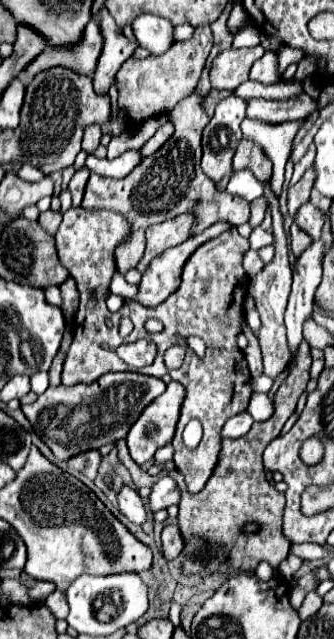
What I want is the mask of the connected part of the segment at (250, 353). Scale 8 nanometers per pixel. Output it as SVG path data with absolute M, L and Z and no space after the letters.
M246 321L244 326L245 336L249 338L249 346L245 350L245 358L247 358L247 364L249 364L249 370L251 370L251 376L257 378L263 374L263 364L261 364L261 352L259 352L259 342L257 342L257 336L255 332L251 332Z

